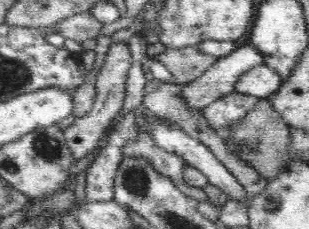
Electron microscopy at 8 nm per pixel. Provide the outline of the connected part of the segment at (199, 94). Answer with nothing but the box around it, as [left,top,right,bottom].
[182,43,262,111]

